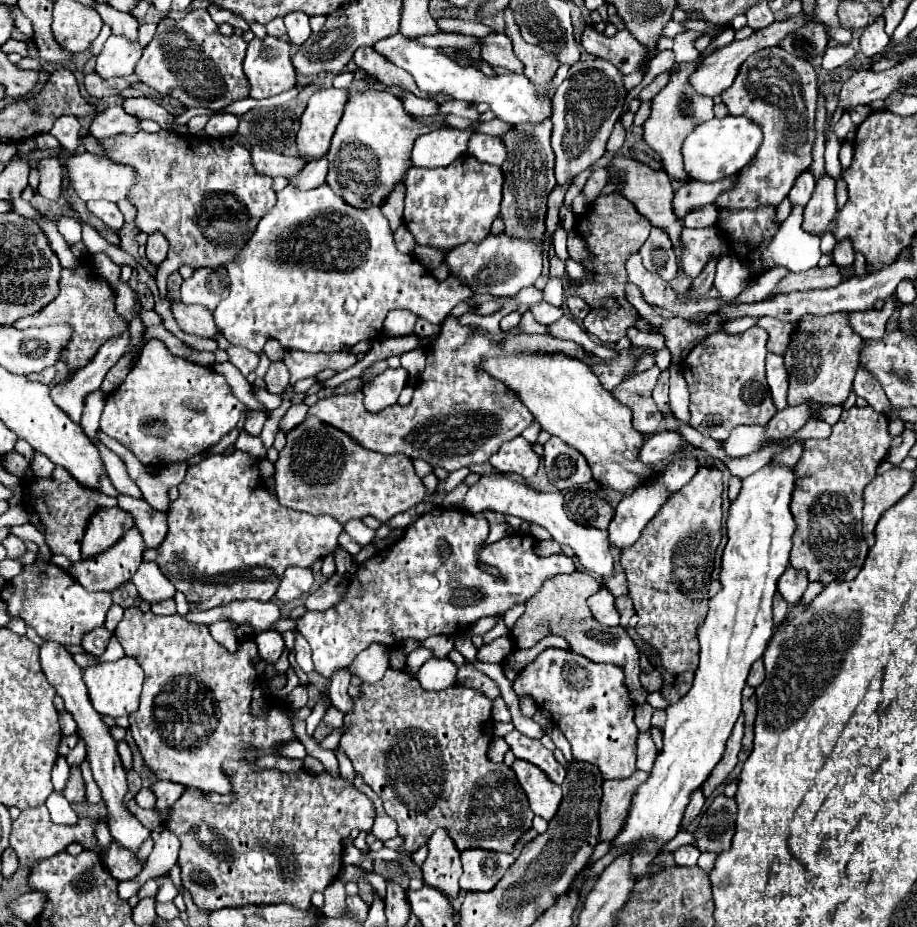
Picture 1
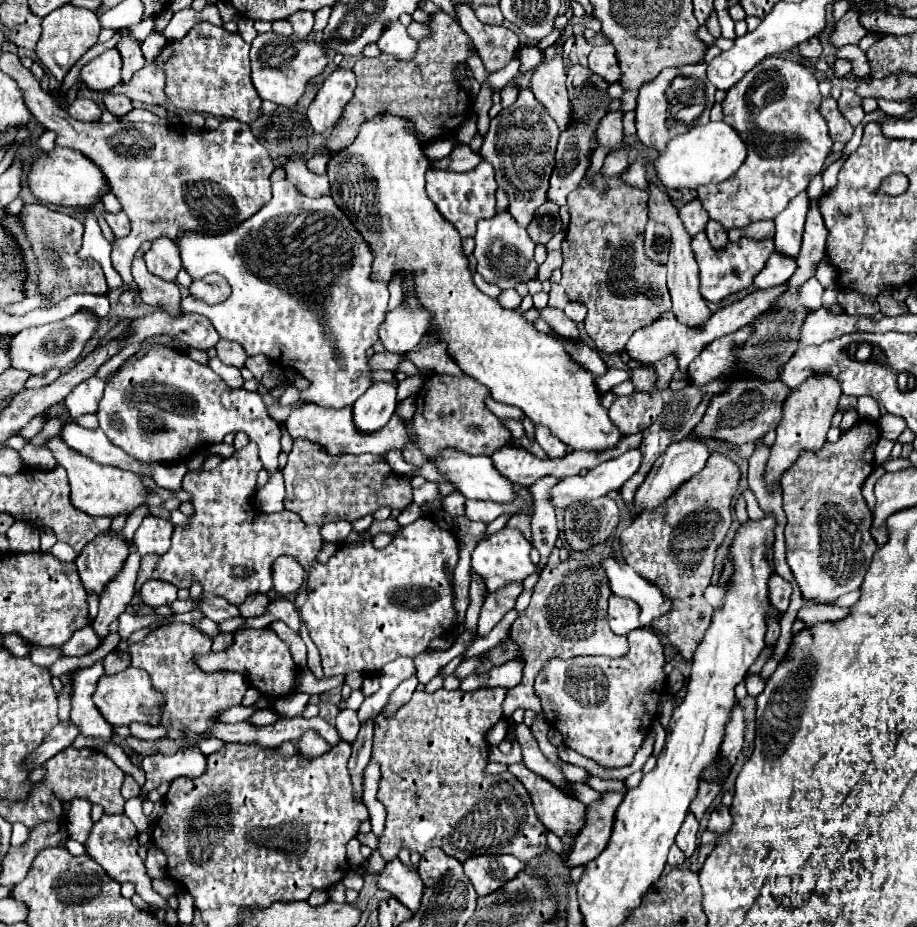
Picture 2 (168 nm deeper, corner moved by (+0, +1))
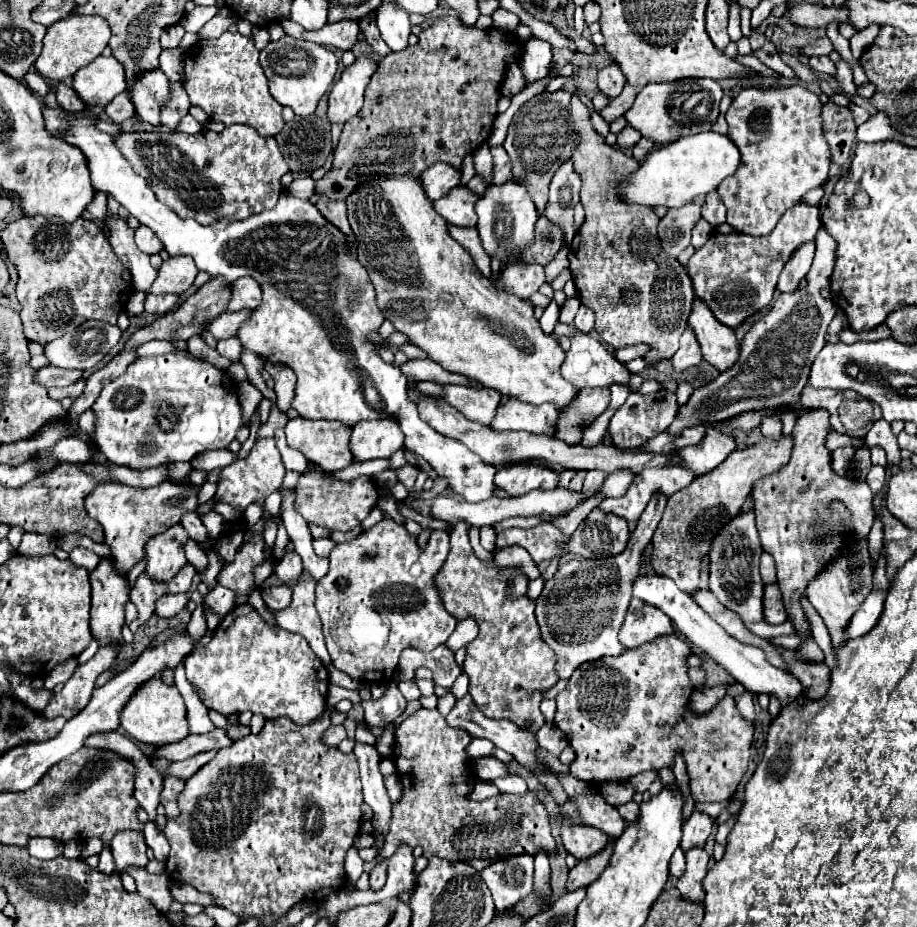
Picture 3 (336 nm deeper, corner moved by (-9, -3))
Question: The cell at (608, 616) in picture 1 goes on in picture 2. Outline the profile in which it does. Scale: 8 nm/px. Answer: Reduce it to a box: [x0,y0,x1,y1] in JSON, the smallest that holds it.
[608,596,640,636]

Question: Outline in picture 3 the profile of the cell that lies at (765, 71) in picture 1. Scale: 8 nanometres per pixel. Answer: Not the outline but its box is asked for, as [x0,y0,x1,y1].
[717,86,831,234]

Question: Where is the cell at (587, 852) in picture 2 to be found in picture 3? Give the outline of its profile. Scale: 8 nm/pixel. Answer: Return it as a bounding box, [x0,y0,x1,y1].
[567,838,615,890]

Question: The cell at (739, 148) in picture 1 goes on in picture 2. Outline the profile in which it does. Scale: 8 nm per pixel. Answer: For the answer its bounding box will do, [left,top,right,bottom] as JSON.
[654,122,746,190]

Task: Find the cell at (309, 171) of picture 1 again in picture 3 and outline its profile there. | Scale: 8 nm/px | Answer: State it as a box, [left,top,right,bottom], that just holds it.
[287,177,315,199]

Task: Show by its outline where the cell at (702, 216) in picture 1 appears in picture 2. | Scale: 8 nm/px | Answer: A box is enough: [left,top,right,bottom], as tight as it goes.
[678,200,710,236]

